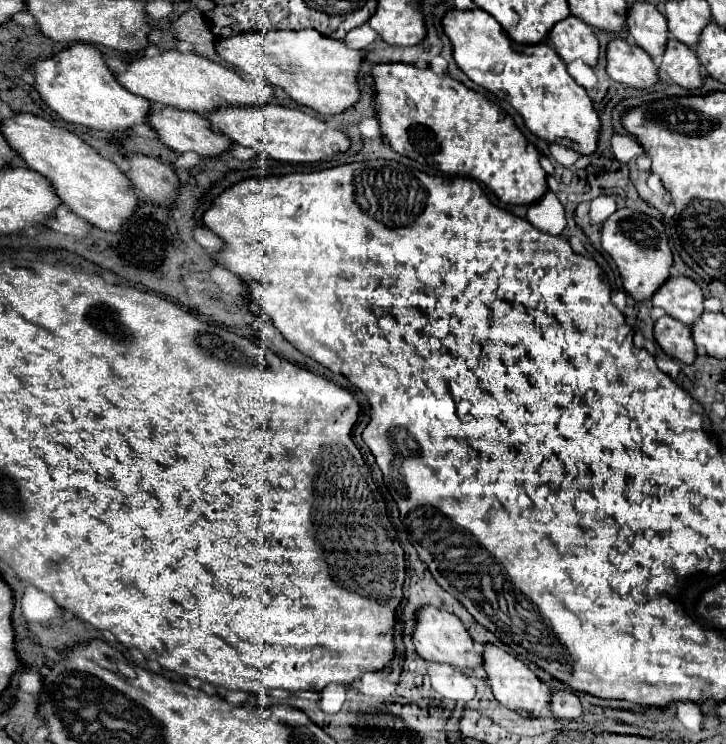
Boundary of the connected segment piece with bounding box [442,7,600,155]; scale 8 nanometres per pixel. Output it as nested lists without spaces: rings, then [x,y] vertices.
[[[448,9],[442,29],[452,43],[456,65],[480,87],[508,101],[524,119],[526,127],[548,143],[566,145],[582,155],[596,149],[600,119],[584,87],[566,71],[566,63],[548,43],[518,45],[482,9]]]

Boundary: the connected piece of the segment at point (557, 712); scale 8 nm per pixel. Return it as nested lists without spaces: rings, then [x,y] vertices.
[[[550,689],[550,713],[556,719],[576,719],[582,713],[580,699],[570,689]]]

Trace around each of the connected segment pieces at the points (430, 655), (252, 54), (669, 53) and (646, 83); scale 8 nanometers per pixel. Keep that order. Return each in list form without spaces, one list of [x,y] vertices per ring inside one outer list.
[[[418,607],[416,611],[416,627],[412,633],[412,643],[416,647],[416,653],[426,659],[426,661],[436,661],[436,663],[446,663],[454,665],[458,669],[472,669],[482,663],[482,649],[478,643],[472,641],[470,633],[462,625],[462,621],[438,607]]]
[[[314,29],[306,31],[250,31],[216,41],[216,53],[236,69],[264,77],[270,85],[284,89],[296,103],[306,105],[322,115],[342,113],[358,101],[356,75],[366,53],[348,49],[342,41],[320,35]]]
[[[668,39],[666,51],[662,55],[662,65],[660,69],[678,85],[696,89],[702,85],[702,75],[700,75],[700,63],[696,53],[686,47],[684,43],[678,43],[678,39]]]
[[[614,37],[606,47],[606,73],[628,87],[646,89],[658,81],[656,67],[632,39]]]

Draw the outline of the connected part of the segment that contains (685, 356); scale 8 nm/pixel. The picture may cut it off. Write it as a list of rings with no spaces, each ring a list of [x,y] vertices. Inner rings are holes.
[[[660,317],[654,323],[654,339],[662,347],[662,351],[682,363],[692,363],[696,357],[696,345],[690,335],[690,327],[676,321],[674,317]]]

